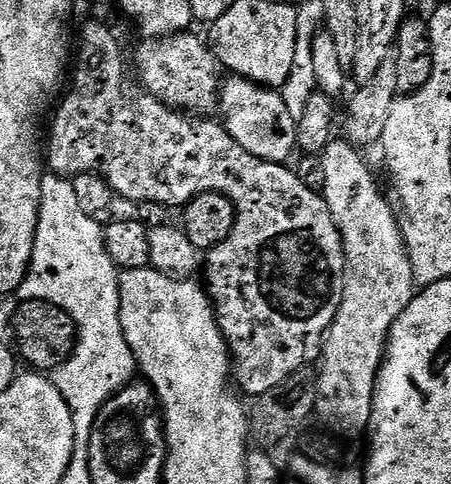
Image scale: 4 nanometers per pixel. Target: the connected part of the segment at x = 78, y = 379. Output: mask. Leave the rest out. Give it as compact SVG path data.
M42 204L40 220L36 227L36 239L33 242L32 261L25 279L18 287L17 293L22 300L43 300L45 303L65 305L73 311L73 315L81 315L81 327L83 335L89 339L83 339L83 351L74 353L75 359L69 367L57 369L55 382L70 411L87 409L87 423L93 423L97 419L103 404L118 391L129 385L136 376L136 363L130 346L122 331L121 298L119 297L120 270L114 264L105 247L105 236L102 226L95 220L87 220L85 223L79 219L79 225L71 225L71 235L61 237L61 217L54 213L50 204Z

